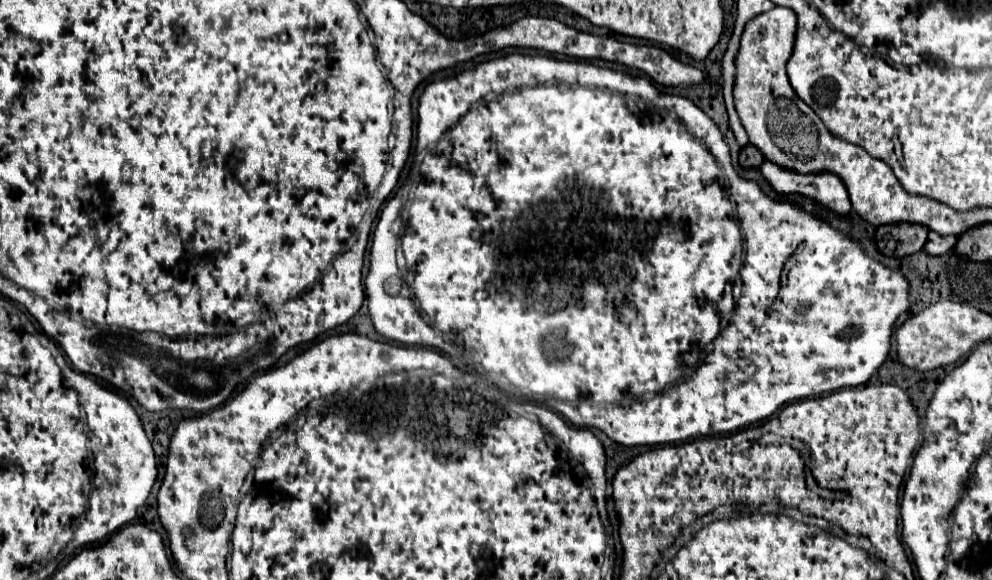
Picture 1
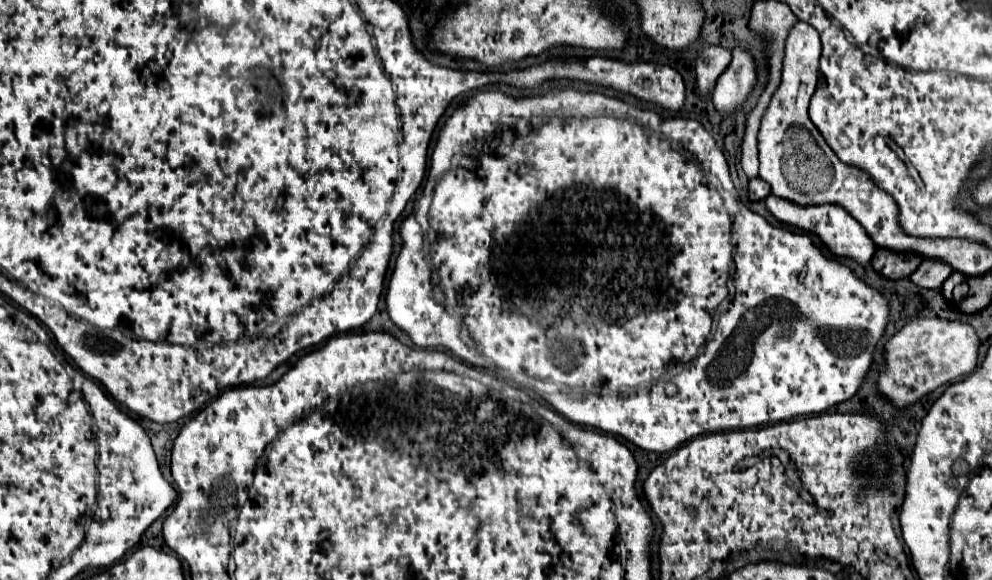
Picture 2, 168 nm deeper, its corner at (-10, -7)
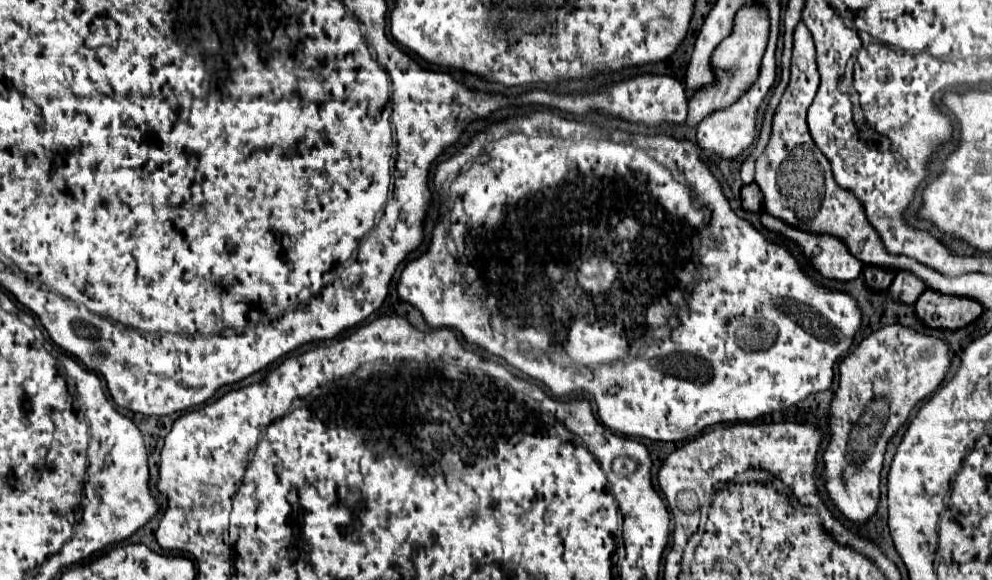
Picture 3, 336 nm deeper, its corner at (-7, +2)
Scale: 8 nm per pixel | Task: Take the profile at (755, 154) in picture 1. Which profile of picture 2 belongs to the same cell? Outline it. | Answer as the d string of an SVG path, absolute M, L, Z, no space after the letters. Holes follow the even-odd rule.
M752 179L748 193L750 193L750 201L764 201L766 195L770 195L770 187L762 179Z

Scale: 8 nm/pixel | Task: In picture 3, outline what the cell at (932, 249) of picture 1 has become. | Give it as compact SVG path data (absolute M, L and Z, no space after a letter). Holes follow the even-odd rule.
M899 270L891 288L889 288L891 296L899 298L903 304L915 304L919 294L923 294L923 290L925 290L925 282L919 280L909 270Z

